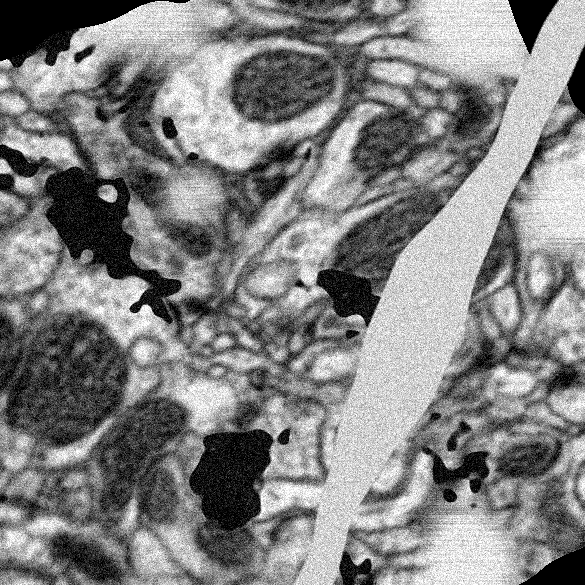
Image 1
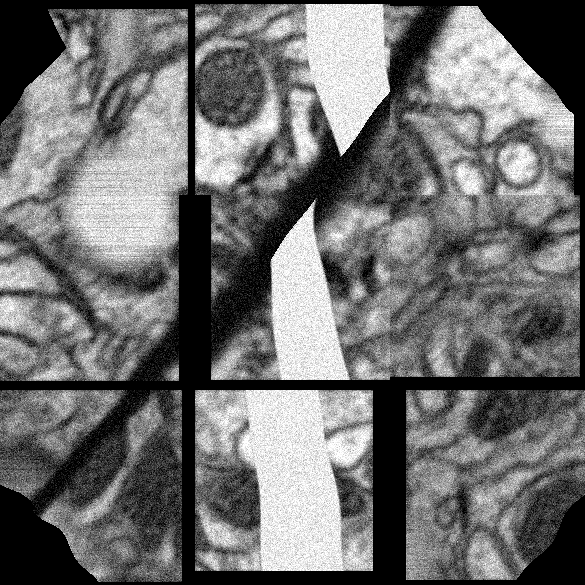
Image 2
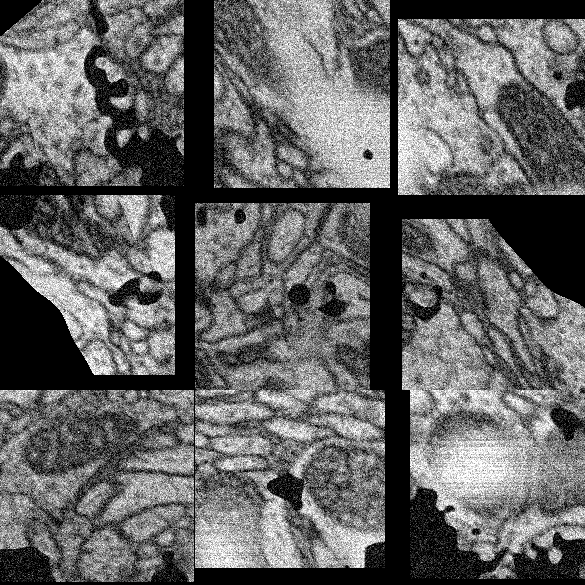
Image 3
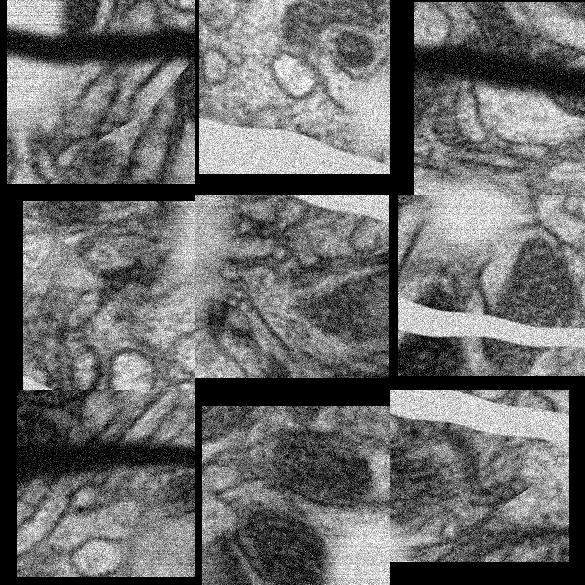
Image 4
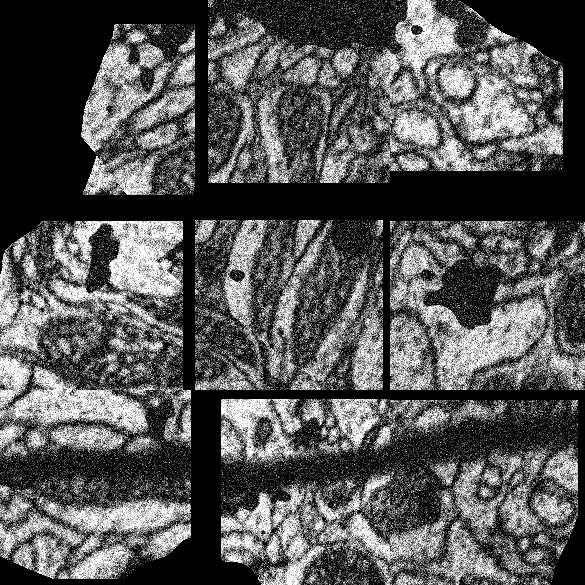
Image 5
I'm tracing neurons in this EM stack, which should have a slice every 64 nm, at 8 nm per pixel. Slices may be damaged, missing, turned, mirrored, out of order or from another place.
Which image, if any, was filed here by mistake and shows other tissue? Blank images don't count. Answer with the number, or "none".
none

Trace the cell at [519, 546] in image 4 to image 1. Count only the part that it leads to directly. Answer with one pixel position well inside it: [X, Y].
[448, 100]

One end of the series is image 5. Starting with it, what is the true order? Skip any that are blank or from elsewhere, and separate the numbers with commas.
5, 4, 3, 2, 1

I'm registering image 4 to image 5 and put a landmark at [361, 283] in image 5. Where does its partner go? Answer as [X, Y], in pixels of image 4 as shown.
[367, 269]

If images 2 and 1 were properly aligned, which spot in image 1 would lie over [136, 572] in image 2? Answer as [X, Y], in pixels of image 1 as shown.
[95, 527]

